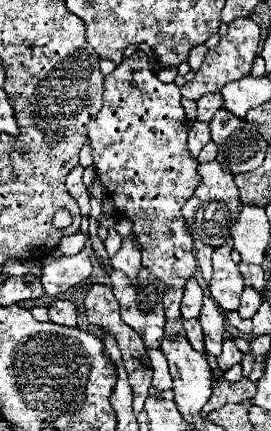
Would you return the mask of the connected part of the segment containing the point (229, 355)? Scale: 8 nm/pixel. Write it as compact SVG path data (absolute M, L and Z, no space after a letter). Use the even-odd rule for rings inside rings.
M225 339L225 343L223 343L223 353L221 353L221 357L217 357L219 369L227 371L231 365L241 363L241 361L243 361L243 353L237 349L237 345L235 345L231 339Z

